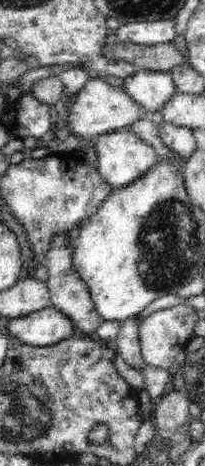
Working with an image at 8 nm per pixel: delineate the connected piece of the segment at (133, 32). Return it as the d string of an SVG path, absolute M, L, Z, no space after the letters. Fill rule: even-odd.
M173 20L126 22L116 29L116 36L120 41L140 45L173 43L176 36L175 24Z

